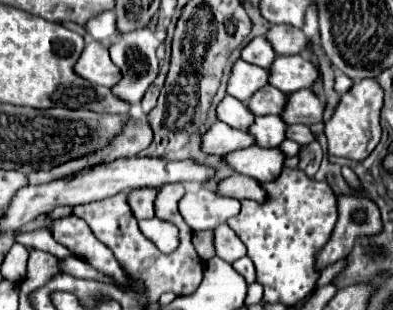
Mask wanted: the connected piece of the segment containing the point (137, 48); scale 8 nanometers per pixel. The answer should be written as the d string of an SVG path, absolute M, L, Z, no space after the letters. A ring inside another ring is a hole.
M149 28L145 30L135 30L133 34L123 34L123 38L117 38L115 44L109 48L111 60L113 64L119 68L121 72L121 80L111 86L111 92L127 102L127 104L137 104L141 102L145 90L149 88L149 84L157 78L159 72L159 60L157 60L157 48L159 48L159 40L151 34Z

